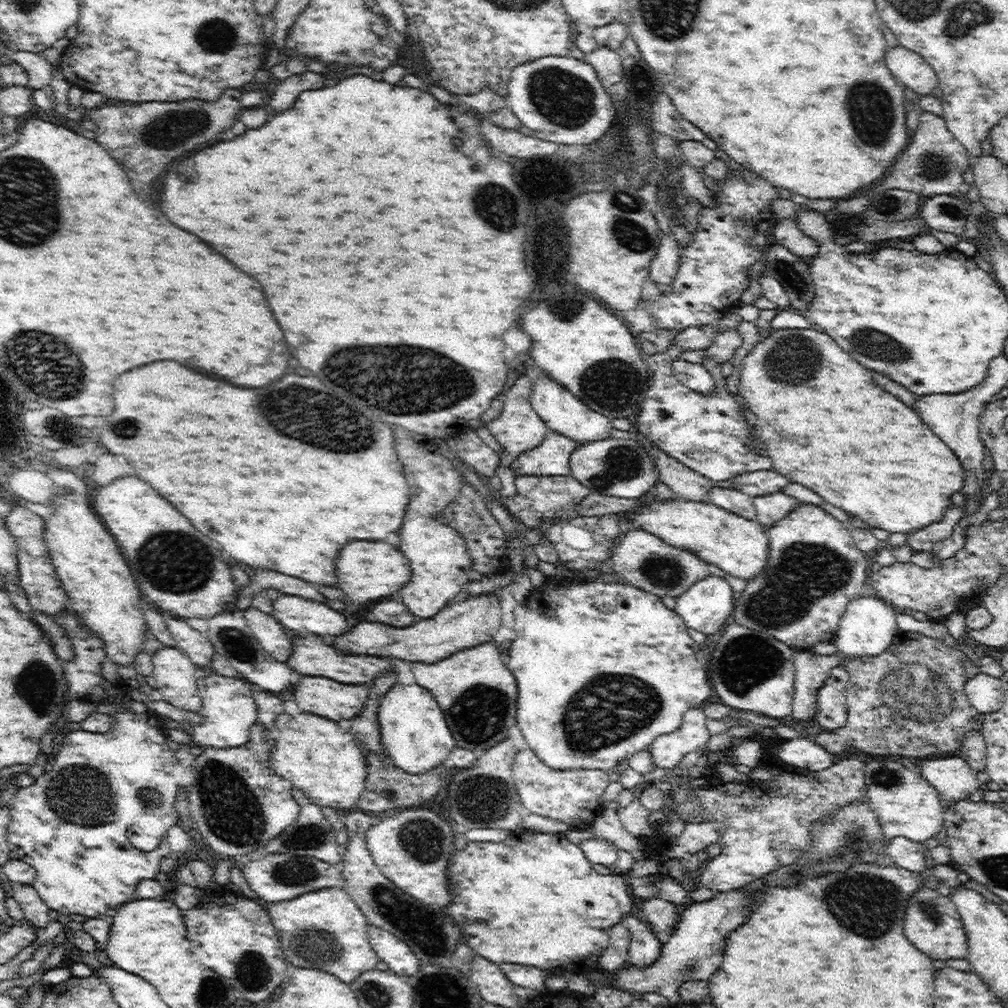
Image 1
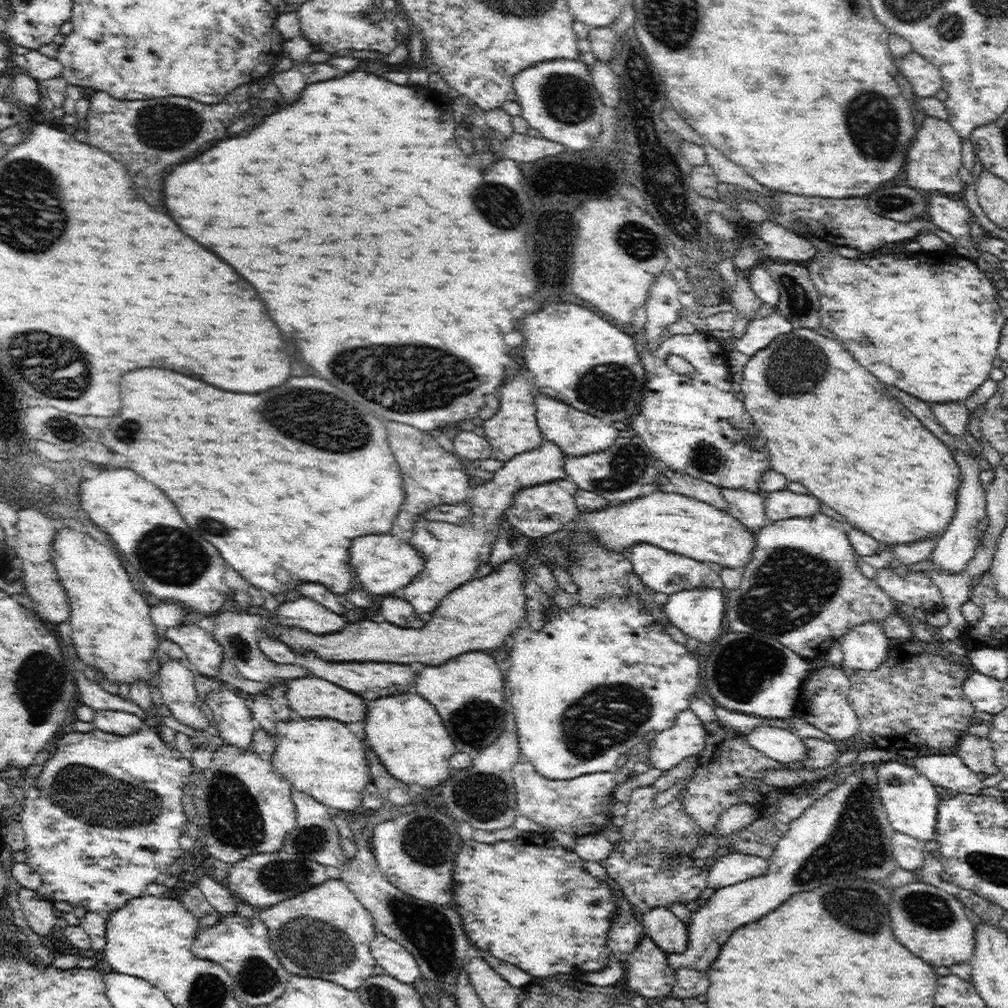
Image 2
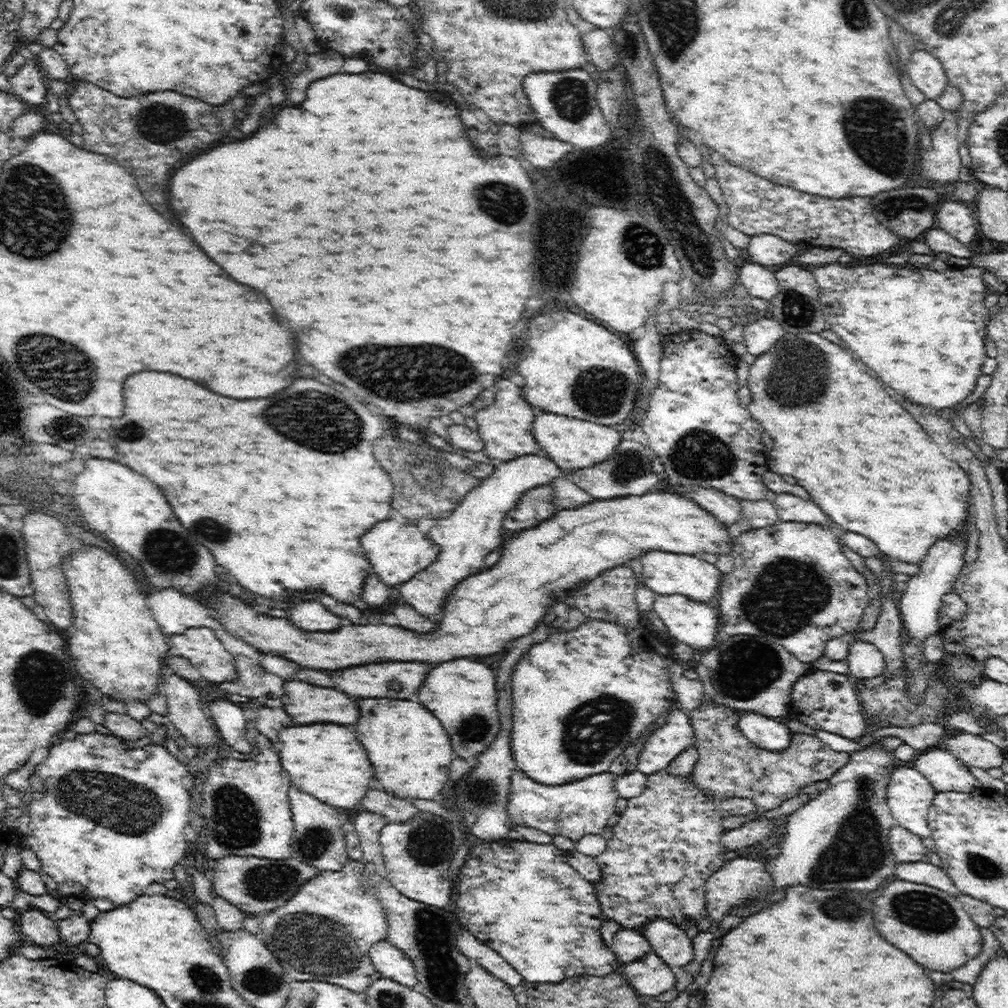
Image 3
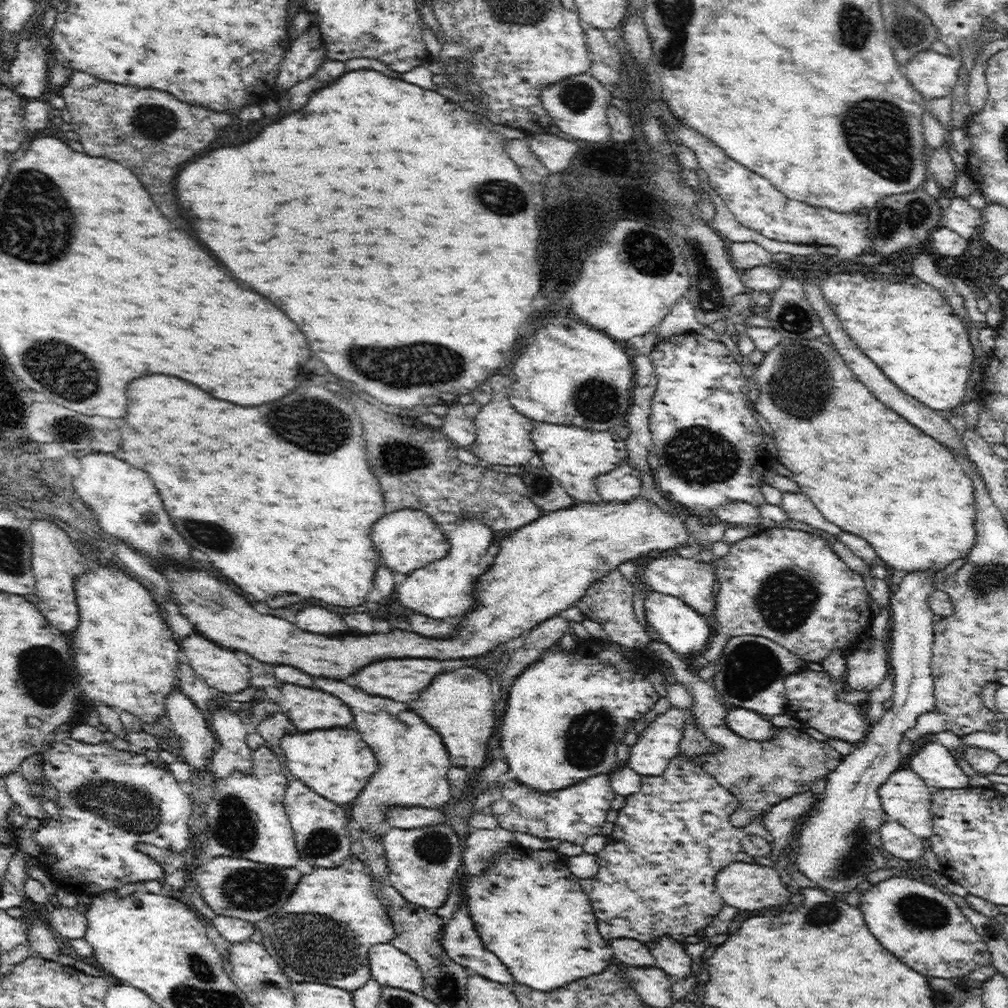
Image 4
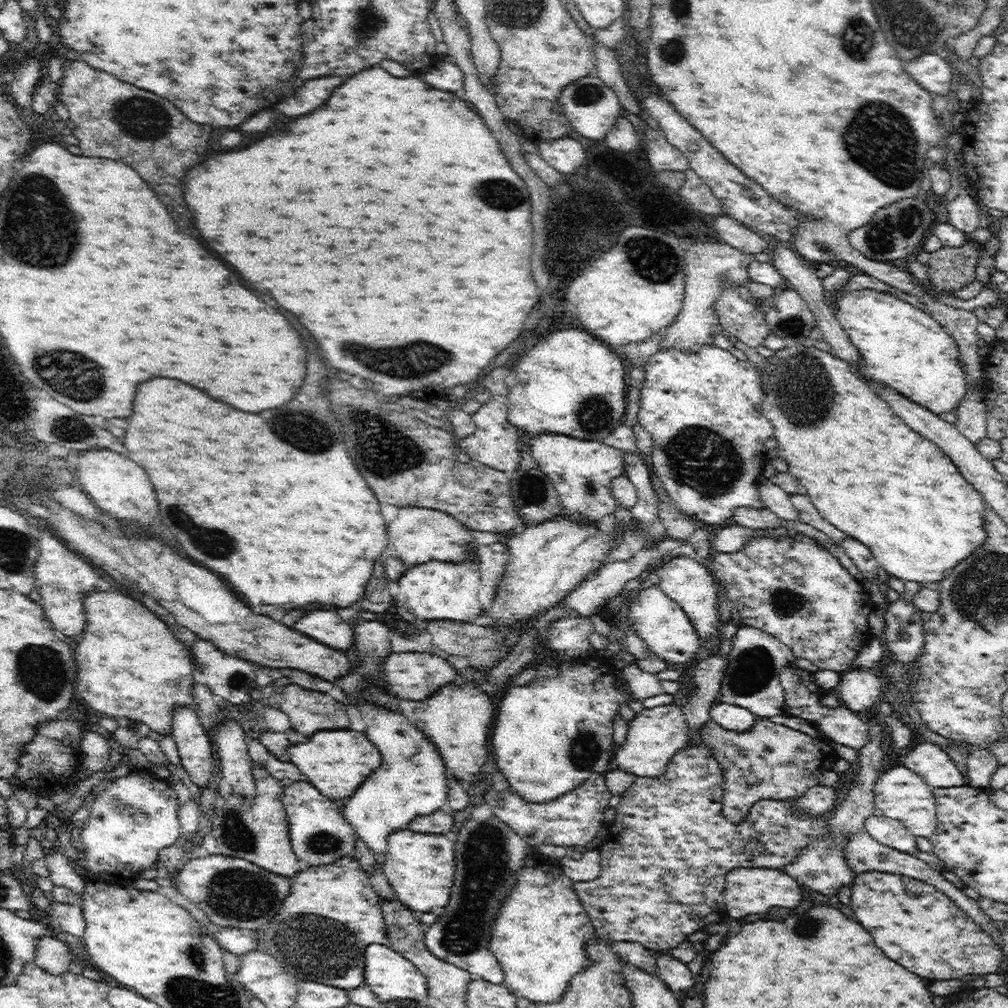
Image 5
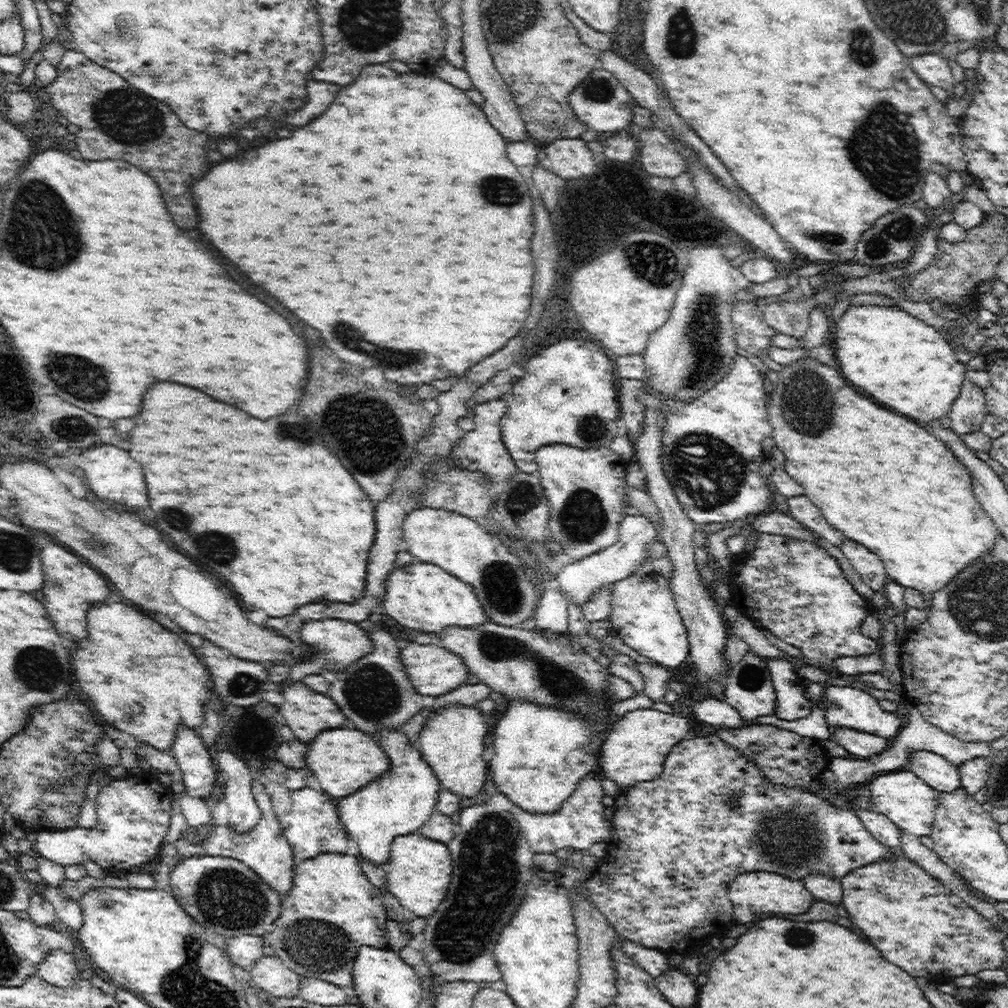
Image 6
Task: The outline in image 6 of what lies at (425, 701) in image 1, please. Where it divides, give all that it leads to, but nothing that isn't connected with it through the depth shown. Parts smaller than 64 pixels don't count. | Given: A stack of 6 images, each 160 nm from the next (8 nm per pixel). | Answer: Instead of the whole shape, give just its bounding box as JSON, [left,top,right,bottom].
[336,730,442,865]

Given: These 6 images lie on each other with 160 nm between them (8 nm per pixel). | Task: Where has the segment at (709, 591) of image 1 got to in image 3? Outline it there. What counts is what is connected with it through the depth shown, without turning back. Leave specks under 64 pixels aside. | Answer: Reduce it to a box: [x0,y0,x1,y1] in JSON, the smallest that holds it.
[653,594,720,648]

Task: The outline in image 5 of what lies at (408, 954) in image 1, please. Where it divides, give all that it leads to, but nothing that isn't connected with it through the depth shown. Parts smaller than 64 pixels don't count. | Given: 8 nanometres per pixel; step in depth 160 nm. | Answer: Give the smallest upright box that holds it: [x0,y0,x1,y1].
[364,943,427,1005]

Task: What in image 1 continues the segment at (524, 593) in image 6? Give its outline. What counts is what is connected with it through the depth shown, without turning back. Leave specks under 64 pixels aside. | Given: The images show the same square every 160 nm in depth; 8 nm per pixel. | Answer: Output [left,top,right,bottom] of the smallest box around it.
[336,540,410,602]

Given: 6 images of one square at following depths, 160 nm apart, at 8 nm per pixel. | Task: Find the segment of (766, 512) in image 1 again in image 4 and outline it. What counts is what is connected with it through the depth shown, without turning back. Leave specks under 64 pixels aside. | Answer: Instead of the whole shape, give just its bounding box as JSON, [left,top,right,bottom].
[780,492,843,536]

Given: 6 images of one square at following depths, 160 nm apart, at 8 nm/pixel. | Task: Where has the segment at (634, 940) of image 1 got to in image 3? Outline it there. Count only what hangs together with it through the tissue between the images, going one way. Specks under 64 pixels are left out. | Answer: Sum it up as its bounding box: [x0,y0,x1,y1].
[623,951,676,998]

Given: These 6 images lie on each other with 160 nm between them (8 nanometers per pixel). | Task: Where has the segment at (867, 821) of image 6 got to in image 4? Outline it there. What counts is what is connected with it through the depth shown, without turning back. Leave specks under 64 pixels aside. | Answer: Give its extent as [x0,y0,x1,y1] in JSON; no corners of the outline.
[880,821,924,862]

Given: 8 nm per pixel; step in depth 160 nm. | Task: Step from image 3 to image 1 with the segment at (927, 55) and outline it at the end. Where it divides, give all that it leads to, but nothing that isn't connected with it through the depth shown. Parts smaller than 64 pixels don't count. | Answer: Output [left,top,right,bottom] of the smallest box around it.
[885,44,939,95]

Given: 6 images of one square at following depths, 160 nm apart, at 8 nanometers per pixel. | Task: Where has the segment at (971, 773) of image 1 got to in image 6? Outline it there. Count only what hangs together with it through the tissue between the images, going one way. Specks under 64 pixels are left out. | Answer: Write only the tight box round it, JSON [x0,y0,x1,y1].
[904,751,961,793]

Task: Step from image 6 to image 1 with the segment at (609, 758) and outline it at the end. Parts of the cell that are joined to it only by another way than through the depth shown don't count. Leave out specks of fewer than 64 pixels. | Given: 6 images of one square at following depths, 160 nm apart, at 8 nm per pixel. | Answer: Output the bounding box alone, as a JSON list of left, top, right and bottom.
[650,708,711,772]

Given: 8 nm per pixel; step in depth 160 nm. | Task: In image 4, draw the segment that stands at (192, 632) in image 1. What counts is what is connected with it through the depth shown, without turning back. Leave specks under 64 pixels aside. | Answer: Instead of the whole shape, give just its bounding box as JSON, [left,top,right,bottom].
[180,631,250,696]

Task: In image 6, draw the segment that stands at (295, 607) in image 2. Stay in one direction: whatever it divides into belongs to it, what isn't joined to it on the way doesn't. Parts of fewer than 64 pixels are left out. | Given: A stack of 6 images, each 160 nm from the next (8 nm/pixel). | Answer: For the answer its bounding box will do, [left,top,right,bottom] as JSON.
[289,620,374,682]

